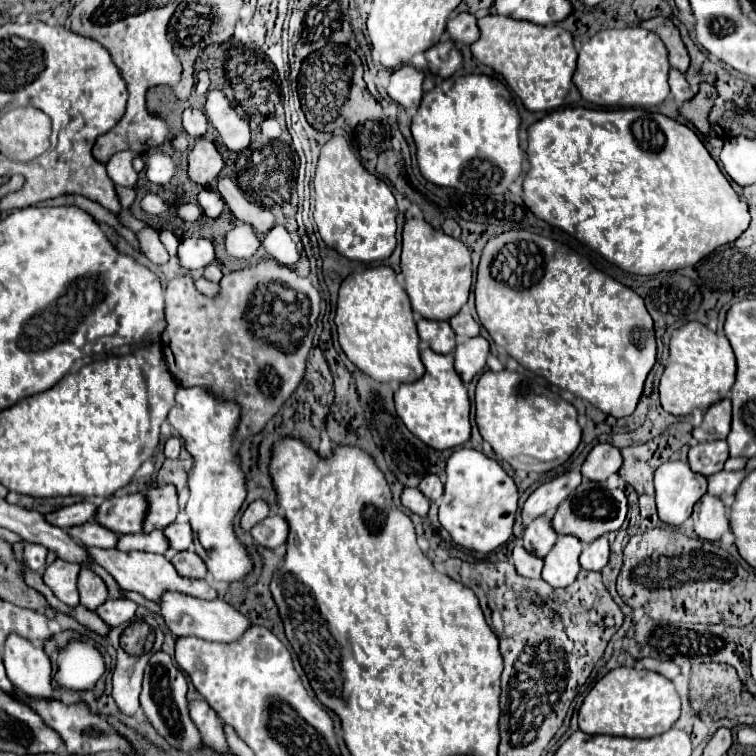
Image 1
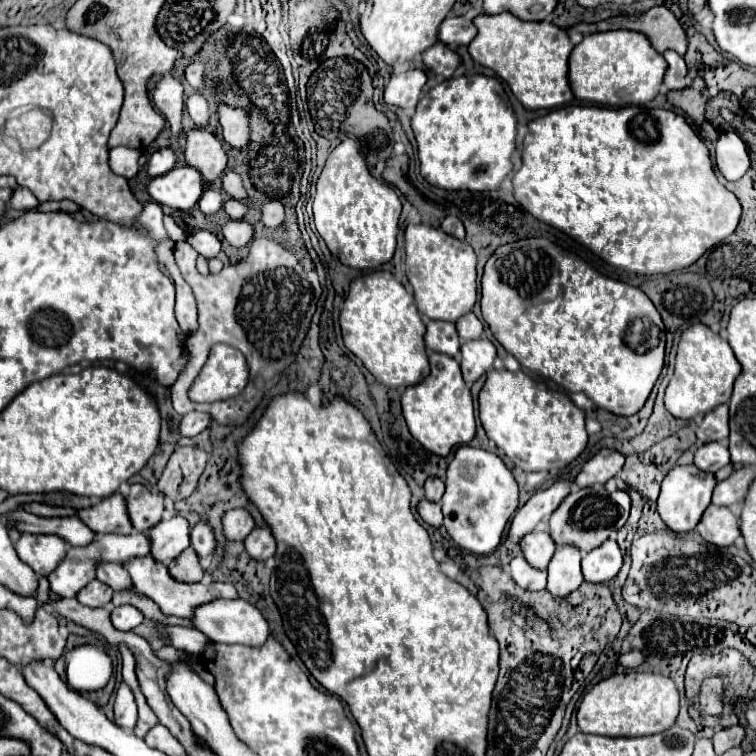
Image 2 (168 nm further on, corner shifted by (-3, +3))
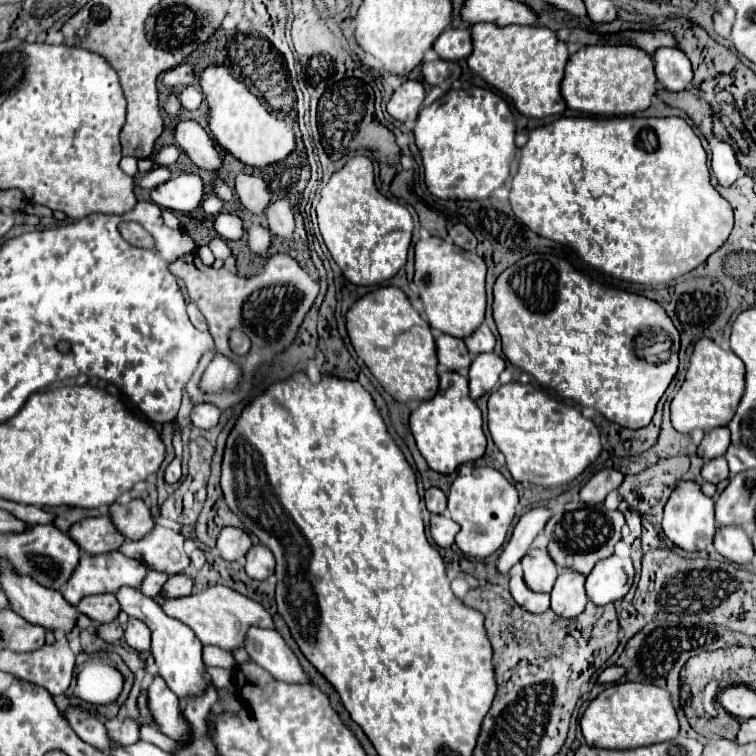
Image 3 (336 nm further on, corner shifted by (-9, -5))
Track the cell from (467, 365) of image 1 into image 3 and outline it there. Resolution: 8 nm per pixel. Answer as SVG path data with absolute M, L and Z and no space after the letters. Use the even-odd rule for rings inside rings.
M481 353L473 359L469 369L469 389L471 399L479 399L481 395L489 393L497 381L499 373L505 369L505 361L497 353Z

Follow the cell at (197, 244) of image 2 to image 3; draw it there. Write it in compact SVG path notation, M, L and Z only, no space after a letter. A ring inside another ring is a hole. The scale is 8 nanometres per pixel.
M219 237L211 239L211 243L209 243L209 249L213 251L215 259L227 259L227 257L231 255L231 249L229 249L229 247L227 247L227 243L225 243L223 239L219 239Z

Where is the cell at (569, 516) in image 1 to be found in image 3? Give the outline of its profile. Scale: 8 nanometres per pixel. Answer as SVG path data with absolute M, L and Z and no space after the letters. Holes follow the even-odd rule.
M571 501L561 511L553 513L545 525L545 537L549 541L547 551L559 567L589 575L597 561L613 555L613 547L621 539L623 525L625 517L621 511L607 511L603 505L583 505L581 501Z

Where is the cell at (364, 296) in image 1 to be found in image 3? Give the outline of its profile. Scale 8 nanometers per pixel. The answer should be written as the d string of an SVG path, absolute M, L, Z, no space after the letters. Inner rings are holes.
M379 287L367 295L363 295L359 301L353 303L353 307L347 313L347 333L351 337L351 343L357 351L357 355L365 361L373 377L381 383L381 387L395 399L395 401L427 401L431 399L439 389L437 379L437 353L435 353L435 339L431 335L429 323L411 307L407 295L399 287Z

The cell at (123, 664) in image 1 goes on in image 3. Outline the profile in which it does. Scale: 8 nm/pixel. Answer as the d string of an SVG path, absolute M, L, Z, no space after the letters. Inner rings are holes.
M125 719L121 729L119 729L119 733L115 737L111 737L111 739L115 739L119 745L135 743L139 739L139 725L137 725L137 721L135 719Z

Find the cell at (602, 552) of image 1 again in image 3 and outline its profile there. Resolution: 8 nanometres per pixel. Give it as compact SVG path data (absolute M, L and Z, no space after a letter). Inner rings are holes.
M611 555L599 561L587 577L587 595L595 605L607 605L623 599L633 585L633 563Z

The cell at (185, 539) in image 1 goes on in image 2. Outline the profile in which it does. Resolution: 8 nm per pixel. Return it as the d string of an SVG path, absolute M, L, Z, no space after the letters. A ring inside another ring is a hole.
M177 515L173 519L163 519L155 529L149 529L151 553L161 563L171 563L179 553L189 547L189 523Z

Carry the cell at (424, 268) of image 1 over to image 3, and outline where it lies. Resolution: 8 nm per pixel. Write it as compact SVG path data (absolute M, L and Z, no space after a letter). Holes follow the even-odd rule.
M429 237L415 245L415 277L419 297L425 305L425 315L433 329L455 335L459 339L469 337L485 317L485 261L471 251L465 251L451 241Z

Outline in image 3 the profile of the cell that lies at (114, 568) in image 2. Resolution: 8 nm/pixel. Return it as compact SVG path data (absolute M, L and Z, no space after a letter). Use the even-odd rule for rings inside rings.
M123 587L119 589L117 593L117 599L121 601L121 609L129 615L129 617L135 617L139 621L143 621L149 629L151 629L151 653L155 657L155 667L157 667L157 673L165 679L165 683L169 685L169 689L177 695L177 697L187 697L187 695L199 695L203 693L205 689L205 665L203 665L203 659L201 659L201 645L195 637L195 633L183 625L181 621L177 619L171 619L163 613L161 605L157 605L157 601L153 601L151 597L145 597L143 593L139 593L137 589L131 589L131 587Z

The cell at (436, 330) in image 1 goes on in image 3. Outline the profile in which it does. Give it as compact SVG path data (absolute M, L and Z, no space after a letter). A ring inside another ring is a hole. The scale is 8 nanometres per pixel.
M441 335L437 341L437 357L439 363L449 371L465 371L471 365L471 357L467 353L467 347L463 339Z

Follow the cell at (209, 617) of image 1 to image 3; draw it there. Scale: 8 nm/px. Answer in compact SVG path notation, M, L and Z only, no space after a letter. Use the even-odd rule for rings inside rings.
M251 627L245 643L247 653L251 659L269 671L277 681L291 683L291 685L309 685L311 679L301 667L295 653L283 641L283 637L275 629L261 629Z

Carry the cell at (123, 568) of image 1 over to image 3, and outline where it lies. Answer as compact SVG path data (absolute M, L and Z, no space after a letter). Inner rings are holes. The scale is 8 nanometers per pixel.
M147 571L147 577L141 585L143 593L147 597L155 599L169 617L191 627L195 631L195 635L199 637L201 645L215 645L227 653L233 653L235 649L245 647L249 627L275 629L273 617L269 615L269 611L261 603L257 603L257 601L253 601L253 599L249 599L249 597L245 597L229 587L223 587L223 585L215 585L215 587L209 587L201 593L179 597L179 599L161 599L159 589L155 585L155 573L159 573L159 571Z

